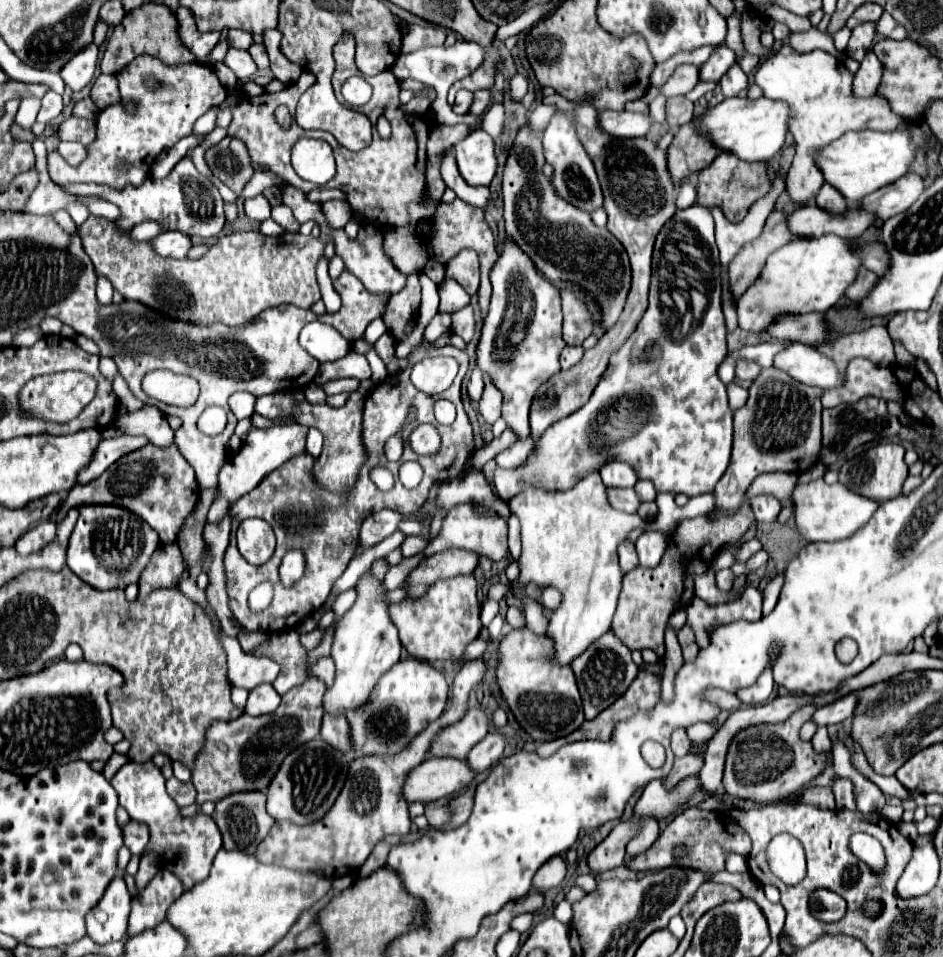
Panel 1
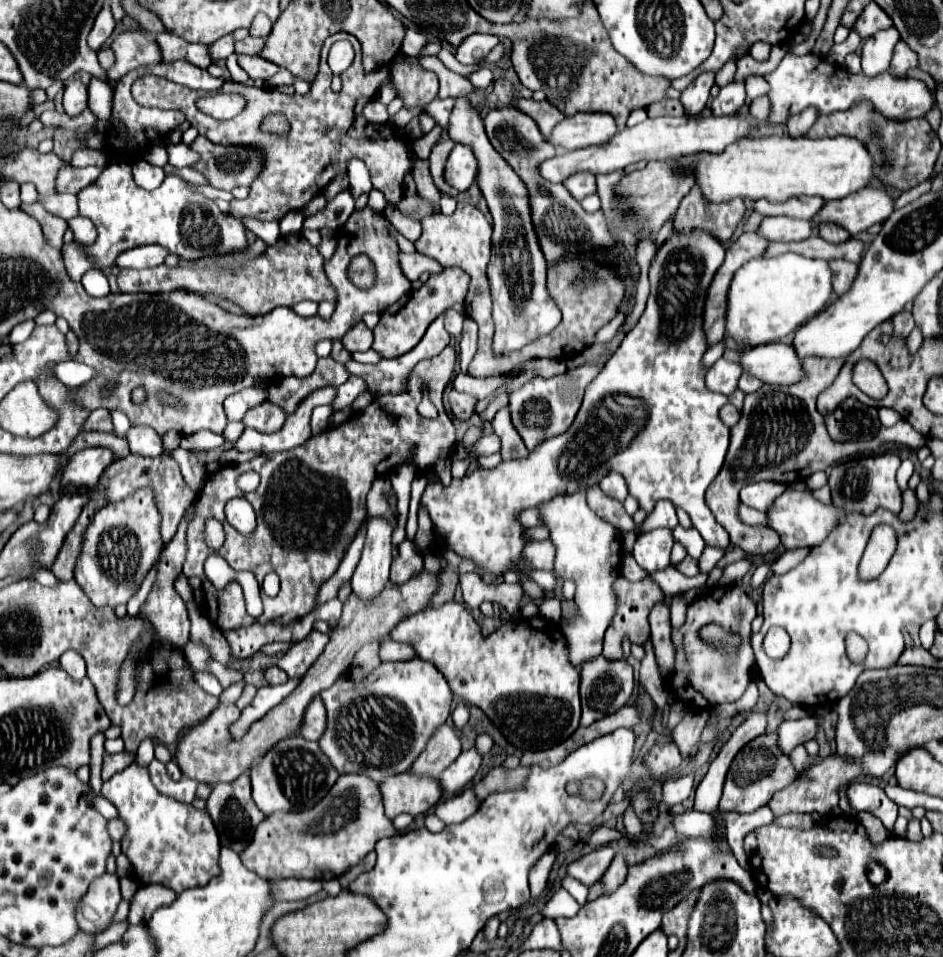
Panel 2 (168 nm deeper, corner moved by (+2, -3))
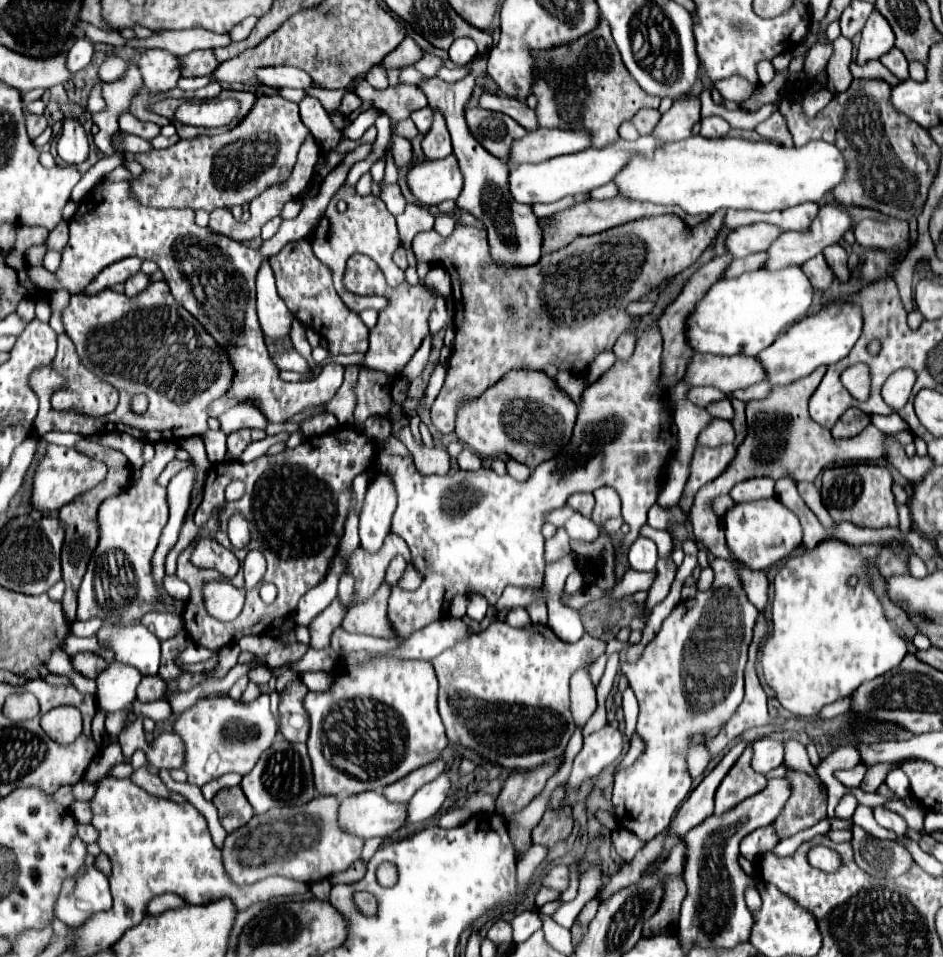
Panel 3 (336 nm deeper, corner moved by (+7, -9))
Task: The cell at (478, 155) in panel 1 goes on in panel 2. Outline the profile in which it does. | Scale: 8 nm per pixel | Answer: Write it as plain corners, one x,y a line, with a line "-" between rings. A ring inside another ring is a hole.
454,145
444,169
446,183
462,193
474,183
476,171
478,171
478,163
474,159
472,149
466,145

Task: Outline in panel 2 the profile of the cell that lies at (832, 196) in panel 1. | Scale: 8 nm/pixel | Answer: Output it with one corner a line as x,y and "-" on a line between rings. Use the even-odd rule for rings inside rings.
826,223
820,227
820,237
834,243
834,245
840,245
842,241
846,241
850,237
850,233
846,233
846,229
838,227
838,225
832,225
832,223

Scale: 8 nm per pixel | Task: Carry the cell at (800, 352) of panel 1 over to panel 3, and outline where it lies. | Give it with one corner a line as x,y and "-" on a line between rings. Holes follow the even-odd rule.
697,353
689,371
683,377
691,387
711,385
727,395
737,389
751,387
753,383
761,383
767,379
767,371
757,357
749,355
707,355

